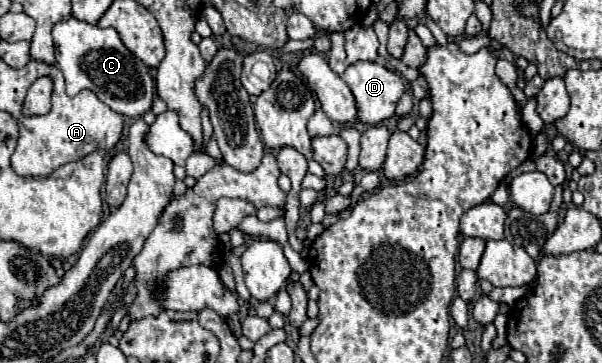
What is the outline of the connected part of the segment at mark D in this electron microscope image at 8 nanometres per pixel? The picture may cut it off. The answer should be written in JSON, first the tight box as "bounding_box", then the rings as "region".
{"bounding_box":[342,61,404,125],"region":[[[358,61],[358,63],[350,65],[342,73],[342,79],[346,81],[350,91],[354,93],[354,99],[356,99],[362,123],[376,125],[376,123],[384,121],[384,119],[394,117],[396,103],[398,103],[400,95],[404,93],[404,81],[402,81],[402,77],[398,73],[392,73],[384,65],[378,65],[374,61]]]}

